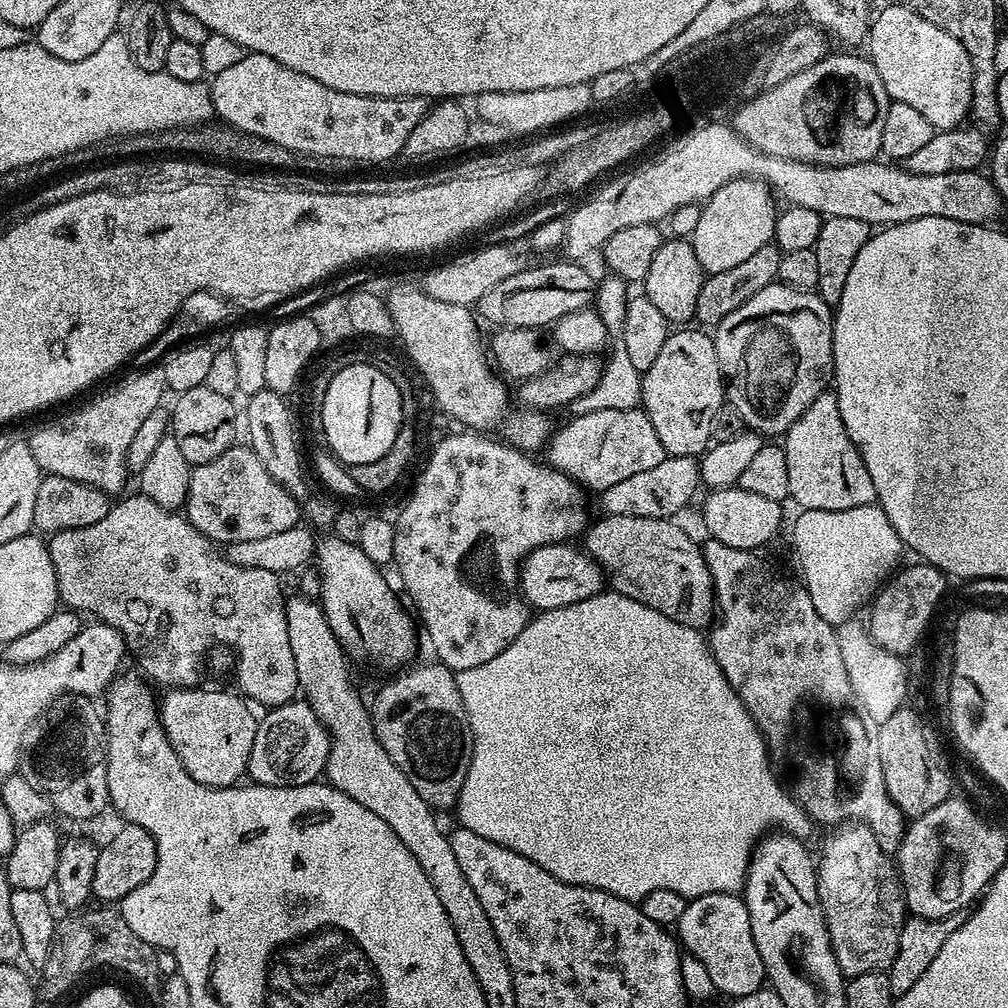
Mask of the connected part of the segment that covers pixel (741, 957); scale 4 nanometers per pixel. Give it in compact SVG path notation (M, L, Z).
M735 892L702 894L688 900L682 918L674 925L675 935L683 951L706 966L717 993L735 998L754 994L765 987L766 977L762 958L758 958L758 946L754 946L754 930L750 930L750 914L743 899Z

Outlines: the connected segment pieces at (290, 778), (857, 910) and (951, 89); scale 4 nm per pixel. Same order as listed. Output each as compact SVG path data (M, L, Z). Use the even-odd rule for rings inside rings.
M303 698L290 700L263 714L265 716L261 715L256 725L254 747L250 749L247 779L253 784L275 788L317 783L324 776L332 739L308 701Z
M845 822L837 824L824 840L824 849L816 860L816 885L822 914L832 943L832 953L845 977L858 974L883 972L894 962L898 954L898 938L906 919L904 890L893 857L878 846L878 838L865 824Z
M896 2L871 17L867 48L889 101L914 106L936 130L959 128L965 123L972 107L972 74L970 58L957 38Z

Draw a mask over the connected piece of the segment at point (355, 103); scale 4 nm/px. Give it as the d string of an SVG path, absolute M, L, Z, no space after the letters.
M248 52L234 66L213 75L210 80L212 93L212 111L225 125L238 129L239 132L248 132L258 138L266 138L270 142L278 142L278 146L286 146L286 150L298 150L302 154L318 154L326 158L350 158L357 162L365 160L368 164L380 164L383 160L392 160L403 153L406 146L406 138L410 138L410 130L418 126L418 122L428 113L430 100L427 96L359 96L358 94L346 94L338 90L330 90L322 86L322 82L314 82L314 78L306 78L306 74L298 74L298 70L290 70L290 66L282 66L274 58L270 58L261 52Z

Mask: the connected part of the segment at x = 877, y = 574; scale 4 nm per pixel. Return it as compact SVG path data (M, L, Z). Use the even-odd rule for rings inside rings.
M877 503L854 506L854 510L805 508L799 514L792 524L792 548L800 563L804 589L810 594L810 602L814 602L814 610L826 622L834 626L849 623L855 617L852 615L864 603L865 607L873 593L893 575L905 546Z

